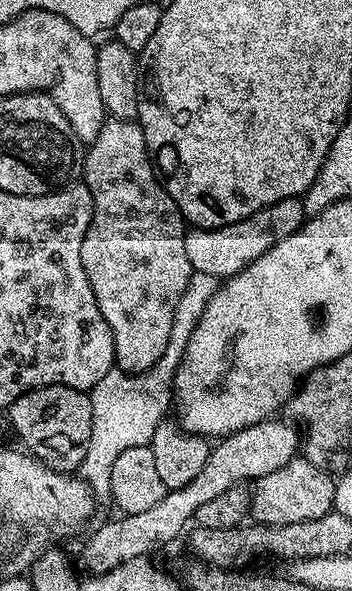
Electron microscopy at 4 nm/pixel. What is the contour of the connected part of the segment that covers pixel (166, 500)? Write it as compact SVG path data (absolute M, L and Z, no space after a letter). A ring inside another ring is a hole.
M269 419L254 427L221 437L209 448L206 467L188 483L186 487L165 492L164 497L150 511L138 511L121 516L121 521L110 521L102 526L84 547L84 565L89 574L105 573L130 559L151 558L152 553L164 549L184 528L189 528L195 518L196 509L202 503L230 491L230 487L245 483L255 483L259 477L286 467L301 452L302 433L291 420ZM189 521L189 525L188 525ZM188 525L188 526L187 526Z

